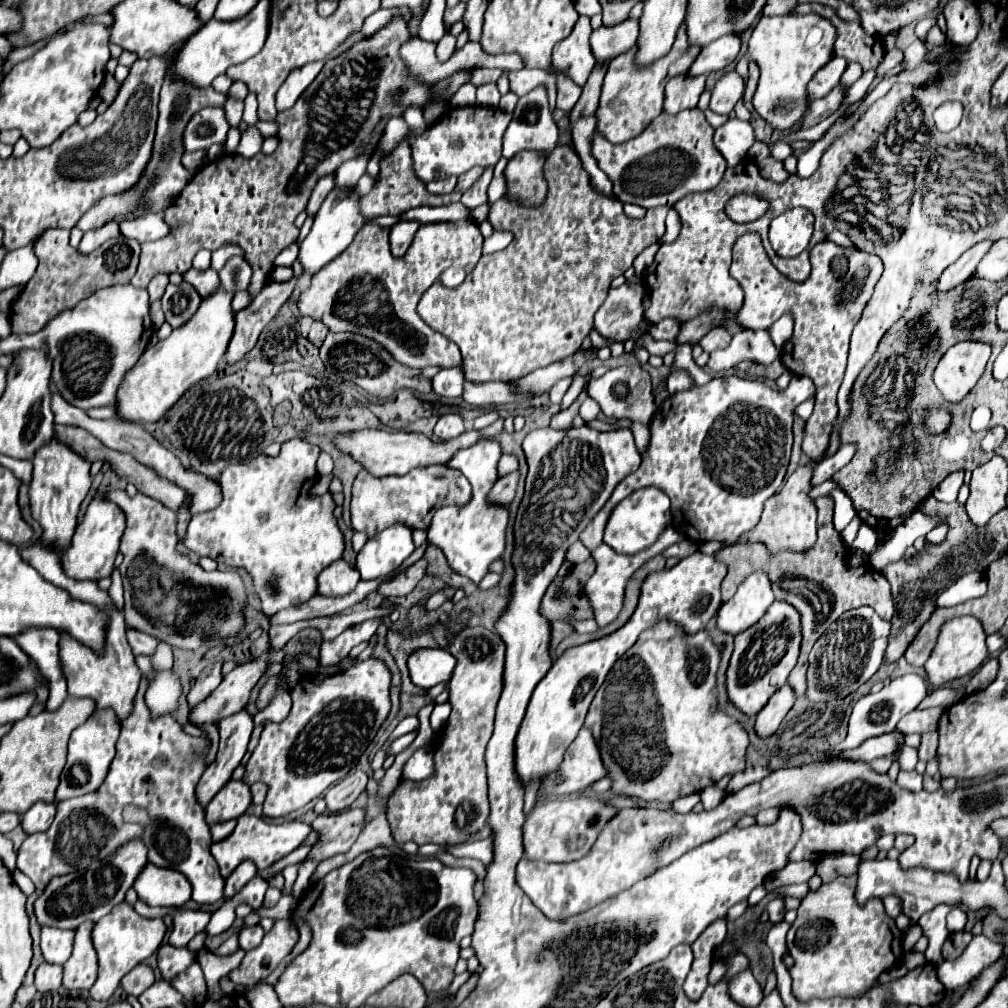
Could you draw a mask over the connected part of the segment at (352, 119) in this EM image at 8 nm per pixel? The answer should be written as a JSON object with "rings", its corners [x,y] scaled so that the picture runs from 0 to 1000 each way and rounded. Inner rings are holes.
{"rings":[[[390,17],[380,29],[370,33],[366,39],[354,41],[346,51],[338,53],[336,57],[324,59],[318,72],[299,92],[295,102],[289,108],[279,110],[275,114],[273,120],[277,124],[277,146],[273,148],[273,152],[263,154],[257,151],[246,160],[240,160],[236,153],[227,152],[205,162],[178,191],[176,199],[170,205],[166,205],[164,215],[166,215],[166,221],[170,221],[172,225],[170,233],[154,241],[140,243],[138,267],[130,277],[130,281],[134,285],[146,287],[148,279],[156,271],[166,271],[166,273],[174,269],[184,271],[189,267],[189,259],[197,247],[213,249],[221,241],[229,239],[241,245],[245,253],[245,261],[251,267],[251,275],[245,289],[249,295],[253,295],[267,281],[267,271],[271,267],[271,257],[275,255],[275,251],[279,251],[279,247],[283,247],[287,241],[295,239],[297,227],[291,223],[291,219],[303,207],[303,201],[307,199],[314,180],[322,174],[332,172],[338,162],[360,154],[362,144],[366,142],[366,132],[374,126],[374,122],[378,122],[378,118],[400,116],[400,112],[408,104],[420,106],[422,100],[428,96],[430,86],[424,82],[418,82],[412,74],[408,74],[398,59],[398,45],[408,37],[410,35],[404,27],[404,21],[400,17]],[[394,88],[402,88],[402,94],[400,94],[402,100],[398,102],[390,102],[390,90]]]}

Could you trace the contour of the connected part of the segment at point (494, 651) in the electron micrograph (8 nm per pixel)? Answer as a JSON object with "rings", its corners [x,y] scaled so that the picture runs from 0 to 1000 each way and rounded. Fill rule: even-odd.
{"rings":[[[463,622],[447,638],[443,638],[441,644],[453,654],[445,676],[445,697],[449,699],[449,705],[439,721],[438,737],[432,743],[432,771],[416,777],[400,775],[386,795],[384,814],[394,838],[404,834],[412,834],[414,838],[463,836],[467,828],[481,820],[485,811],[479,749],[483,735],[489,729],[491,699],[499,682],[501,640],[489,626]],[[459,799],[469,803],[455,803]]]}

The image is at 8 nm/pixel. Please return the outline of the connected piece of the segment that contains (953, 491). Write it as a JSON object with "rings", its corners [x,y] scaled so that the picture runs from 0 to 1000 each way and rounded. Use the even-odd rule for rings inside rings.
{"rings":[[[947,467],[932,479],[932,483],[926,487],[926,493],[932,497],[949,497],[953,481],[955,481],[955,467]]]}

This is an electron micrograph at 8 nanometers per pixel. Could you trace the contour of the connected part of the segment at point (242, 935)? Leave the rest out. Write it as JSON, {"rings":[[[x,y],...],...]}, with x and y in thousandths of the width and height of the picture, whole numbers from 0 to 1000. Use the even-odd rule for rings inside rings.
{"rings":[[[257,918],[239,922],[239,924],[237,924],[237,938],[239,938],[239,941],[247,943],[247,941],[255,939],[255,938],[259,936],[261,928],[263,928],[263,924],[261,924],[261,920],[257,920]]]}

